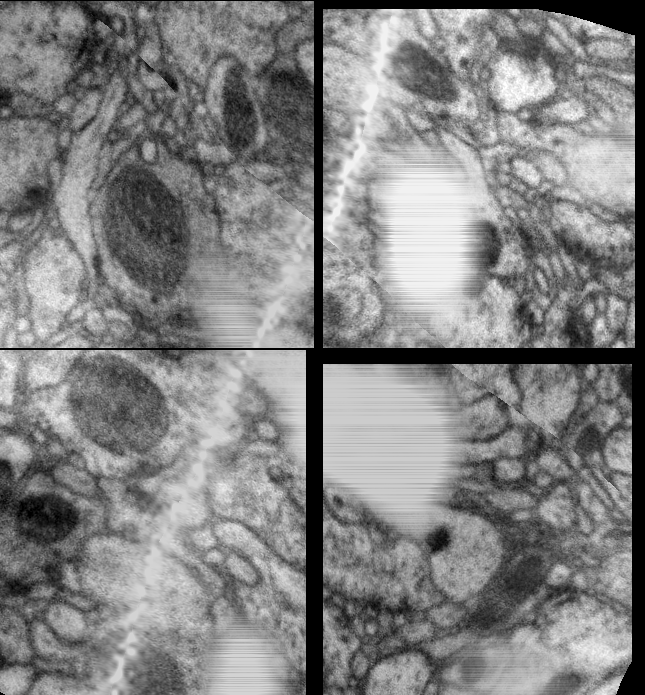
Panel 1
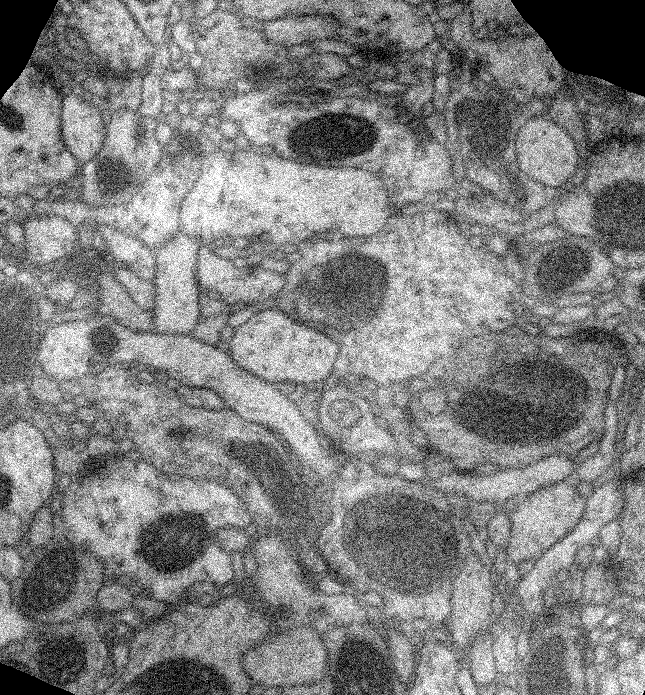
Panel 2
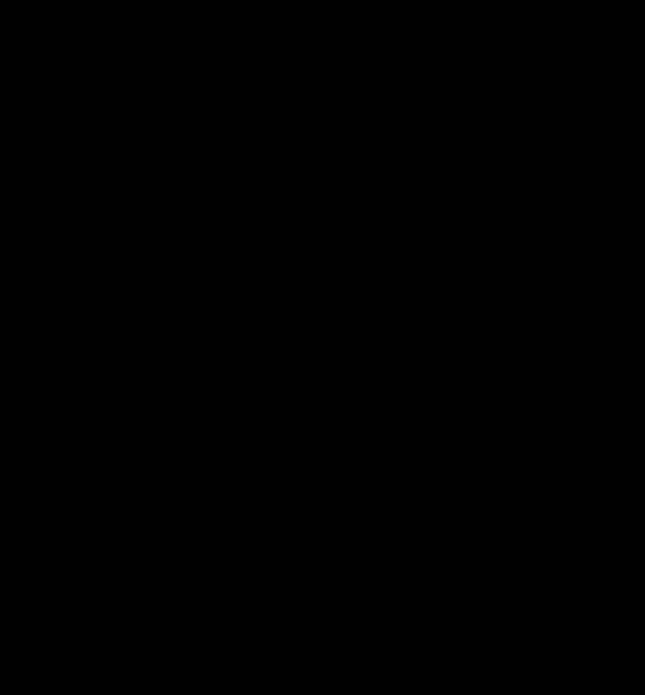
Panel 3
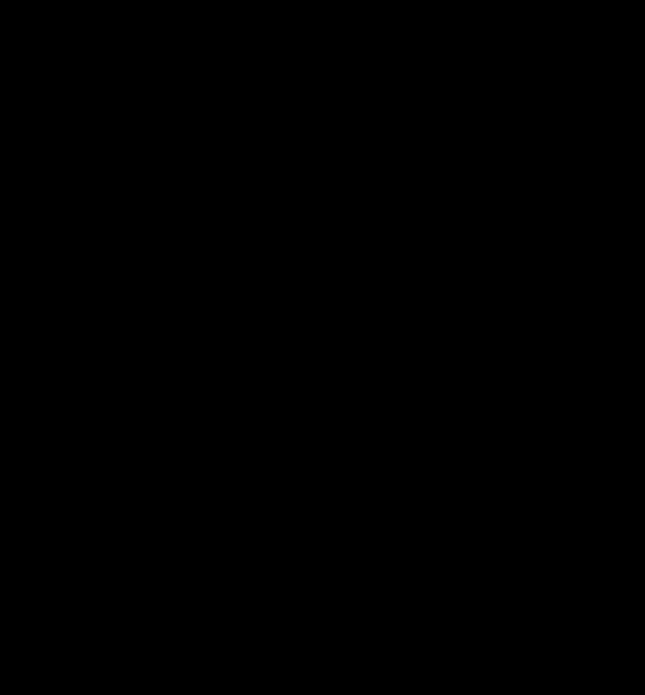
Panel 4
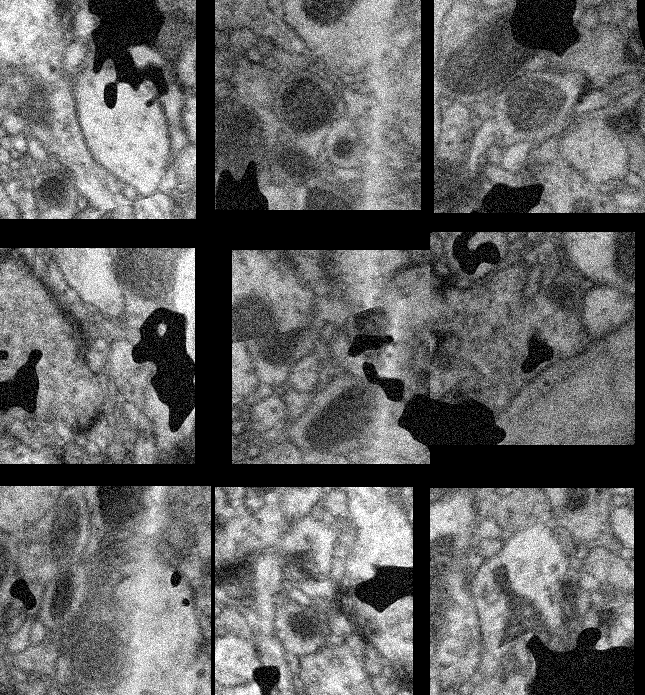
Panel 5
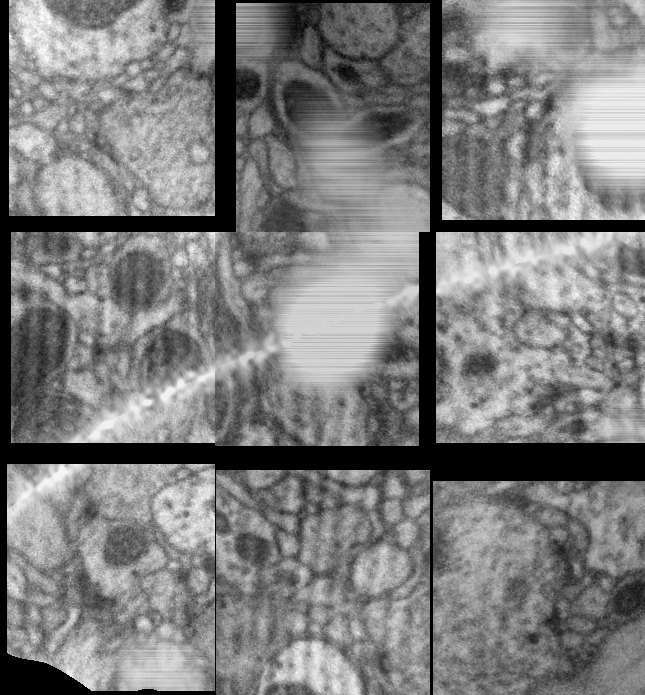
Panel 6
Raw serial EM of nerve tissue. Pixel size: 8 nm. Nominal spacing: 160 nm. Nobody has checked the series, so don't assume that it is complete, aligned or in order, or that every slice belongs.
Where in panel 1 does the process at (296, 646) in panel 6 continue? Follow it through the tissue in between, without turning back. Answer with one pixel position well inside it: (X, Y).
(393, 694)

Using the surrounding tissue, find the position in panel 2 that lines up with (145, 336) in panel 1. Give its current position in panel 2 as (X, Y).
(421, 475)

